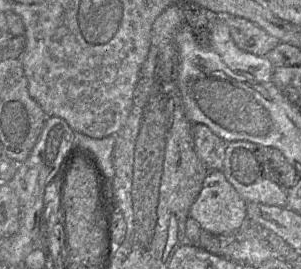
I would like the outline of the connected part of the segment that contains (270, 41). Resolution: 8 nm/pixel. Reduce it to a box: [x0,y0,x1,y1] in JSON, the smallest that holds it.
[224,16,280,56]

